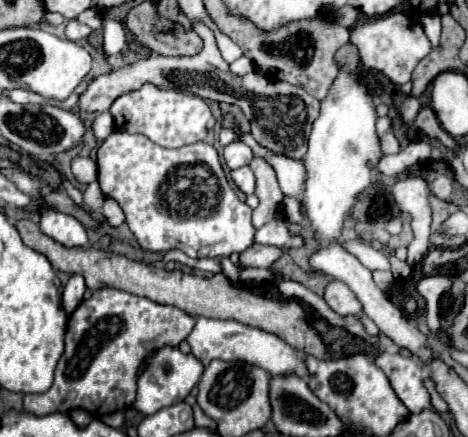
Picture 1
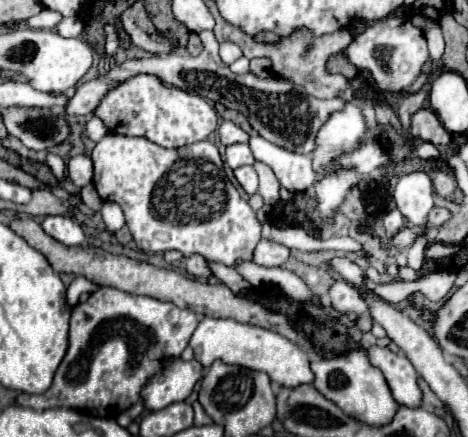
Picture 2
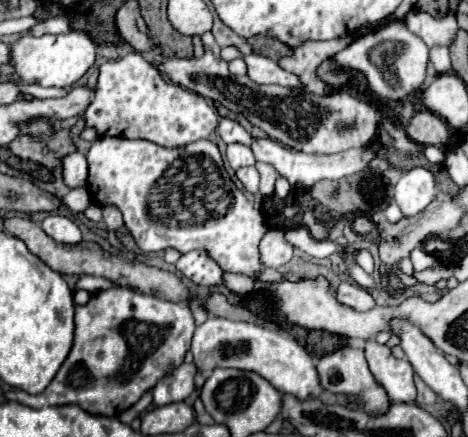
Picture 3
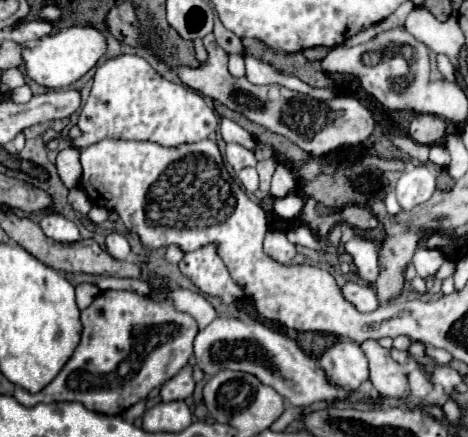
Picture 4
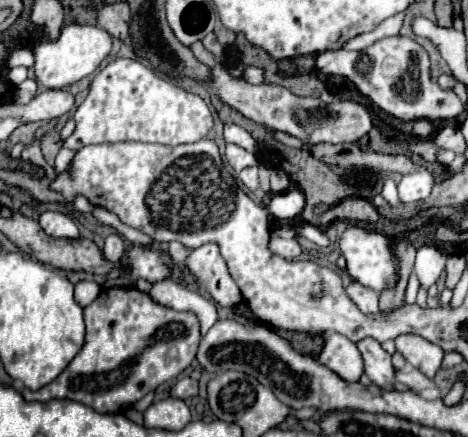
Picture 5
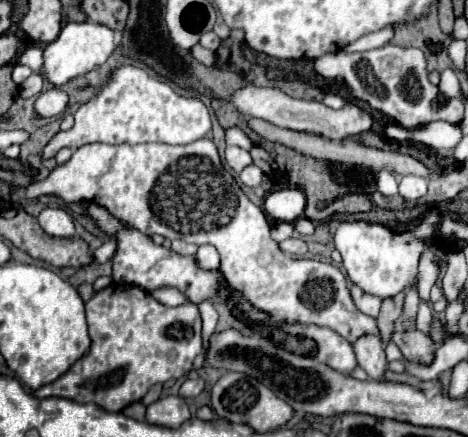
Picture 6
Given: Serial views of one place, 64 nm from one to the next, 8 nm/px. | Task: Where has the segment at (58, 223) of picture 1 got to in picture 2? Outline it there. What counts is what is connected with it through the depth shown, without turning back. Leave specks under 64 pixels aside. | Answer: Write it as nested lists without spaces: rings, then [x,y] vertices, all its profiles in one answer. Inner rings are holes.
[[[46,216],[46,220],[42,222],[42,230],[66,246],[80,246],[84,242],[82,228],[66,216]]]

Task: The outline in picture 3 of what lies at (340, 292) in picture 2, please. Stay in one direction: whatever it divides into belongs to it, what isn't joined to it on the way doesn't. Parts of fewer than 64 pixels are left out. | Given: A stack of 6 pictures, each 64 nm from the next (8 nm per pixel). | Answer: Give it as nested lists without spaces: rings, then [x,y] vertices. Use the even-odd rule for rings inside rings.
[[[342,282],[340,288],[336,290],[336,296],[342,304],[348,304],[350,308],[358,310],[358,312],[366,312],[366,310],[372,310],[376,306],[372,294],[362,288],[362,286],[356,286],[356,284],[350,284],[350,282]]]

